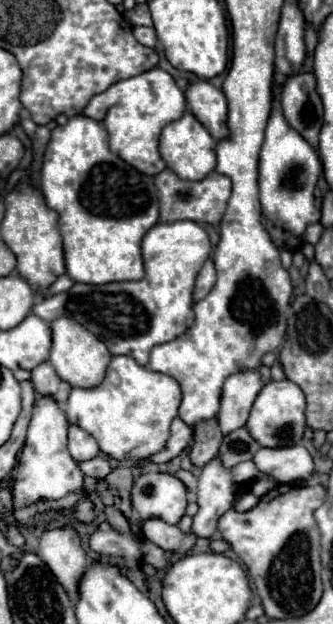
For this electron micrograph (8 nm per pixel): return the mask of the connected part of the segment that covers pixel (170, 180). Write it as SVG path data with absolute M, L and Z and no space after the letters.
M164 169L154 177L154 185L158 189L158 201L160 201L160 221L162 223L174 223L182 219L190 219L196 223L208 223L216 227L222 221L222 215L226 211L226 203L230 199L230 179L226 175L220 175L218 171L208 173L200 181L188 181L180 179L172 169Z

